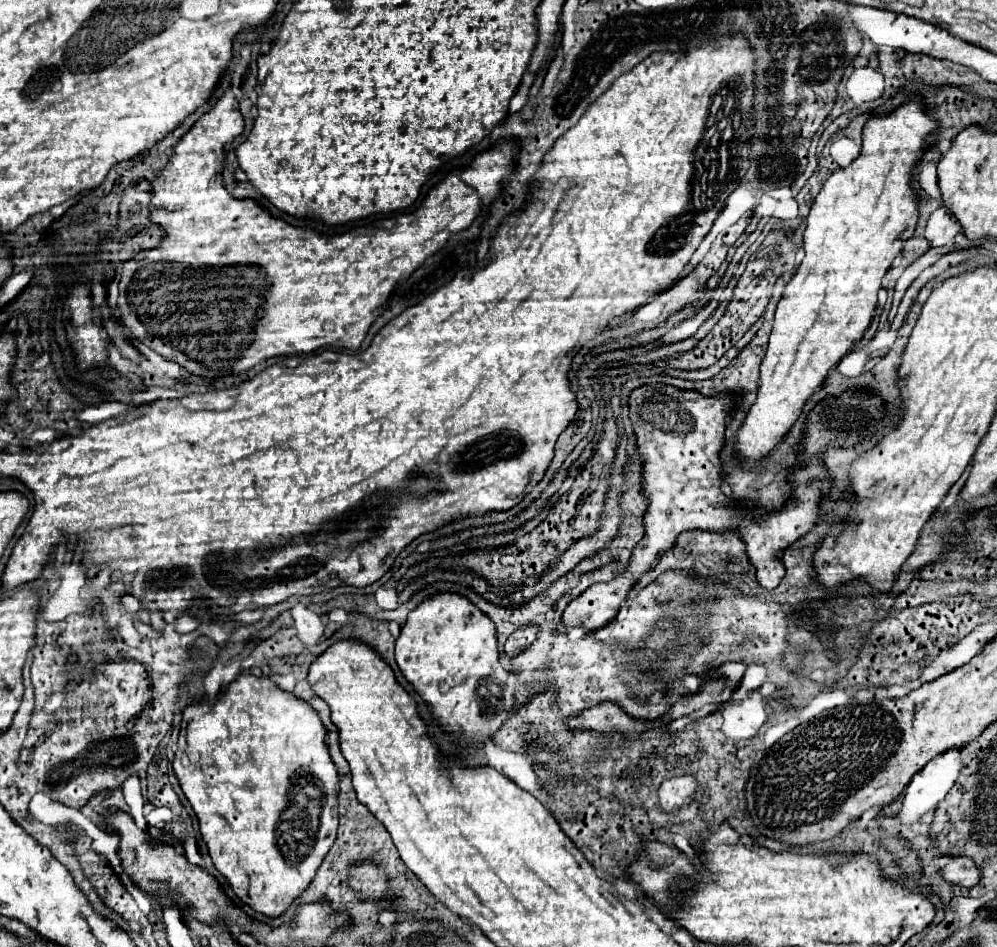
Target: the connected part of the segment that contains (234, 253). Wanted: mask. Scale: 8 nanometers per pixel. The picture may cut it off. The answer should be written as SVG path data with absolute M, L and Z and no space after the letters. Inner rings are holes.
M225 92L223 98L219 98L219 102L207 114L203 114L193 124L193 128L179 140L179 144L173 150L175 154L171 156L171 162L165 166L165 170L153 182L151 220L155 224L163 226L167 236L159 244L159 248L139 252L135 258L125 262L123 274L121 274L121 282L119 282L119 302L117 304L119 304L119 310L121 310L123 322L135 334L135 338L139 338L151 350L161 354L165 360L181 364L193 376L201 376L201 378L209 378L209 380L215 380L215 378L221 378L221 376L227 376L227 374L247 372L257 362L263 362L265 358L273 358L273 356L303 354L303 352L307 354L307 352L315 352L315 350L319 350L323 346L337 346L337 348L357 350L361 346L361 342L365 340L365 336L367 336L369 328L371 328L371 324L375 322L375 318L381 316L381 312L383 312L385 304L389 302L389 296L395 290L395 286L399 284L399 280L409 278L435 252L439 252L443 248L449 248L449 246L467 244L467 242L479 238L481 226L483 226L485 218L489 216L491 204L503 194L503 184L515 172L515 158L519 154L519 148L521 148L517 144L517 140L499 140L499 144L491 146L489 150L479 152L467 168L451 170L437 186L433 186L429 190L429 194L425 196L425 200L421 202L421 206L415 212L397 212L392 216L383 218L383 220L374 222L373 225L368 227L353 228L353 230L341 232L341 234L323 234L323 232L317 232L313 228L301 228L301 226L287 224L281 218L273 218L263 206L259 206L251 198L241 198L239 200L239 198L233 198L225 190L223 176L221 176L221 170L223 170L223 164L225 164L225 146L231 144L237 136L241 136L243 128L245 128L245 120L243 120L243 116L239 112L239 106L237 106L237 100L235 100L233 92Z

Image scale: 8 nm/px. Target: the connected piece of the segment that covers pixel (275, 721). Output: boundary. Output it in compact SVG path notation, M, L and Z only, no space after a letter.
M241 672L229 686L227 690L219 692L217 698L213 700L213 704L201 700L195 704L189 704L183 708L183 722L181 722L181 730L185 734L185 742L187 748L179 748L175 752L175 762L173 762L173 770L175 776L181 784L183 794L187 796L187 800L191 802L197 818L199 818L199 828L203 834L203 840L209 848L209 856L215 864L215 868L227 878L227 882L231 884L233 892L237 894L237 898L241 898L245 904L249 904L255 912L261 912L269 918L277 918L279 914L283 914L289 904L293 902L293 898L297 898L305 886L313 880L315 870L319 868L319 864L323 862L325 854L329 852L329 848L335 842L337 836L337 814L339 814L339 774L337 774L337 766L329 754L329 748L325 744L327 738L327 728L323 726L319 712L305 700L293 696L291 692L281 690L271 676L261 674L255 676L253 672Z

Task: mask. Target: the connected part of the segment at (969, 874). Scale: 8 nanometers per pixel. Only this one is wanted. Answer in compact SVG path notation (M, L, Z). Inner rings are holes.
M951 858L951 862L945 864L939 874L949 884L975 886L979 882L979 872L971 858Z

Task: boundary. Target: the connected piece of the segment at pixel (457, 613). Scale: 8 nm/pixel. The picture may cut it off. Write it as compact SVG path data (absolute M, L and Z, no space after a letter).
M437 592L409 612L395 642L395 660L403 676L415 686L425 702L433 706L437 722L447 732L463 732L461 742L491 738L513 710L515 692L507 690L507 672L499 662L495 624L467 596L459 592Z

